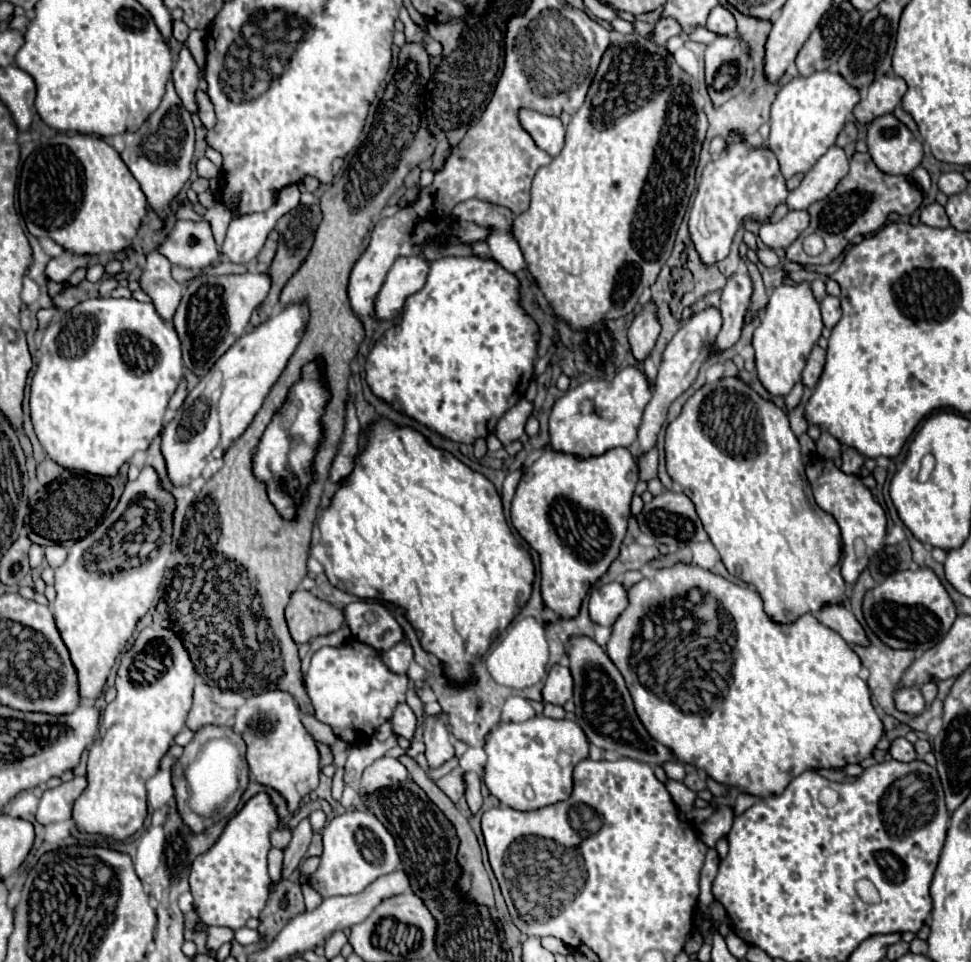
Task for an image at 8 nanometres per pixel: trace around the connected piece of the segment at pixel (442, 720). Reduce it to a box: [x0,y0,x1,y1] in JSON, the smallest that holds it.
[424,713,454,767]

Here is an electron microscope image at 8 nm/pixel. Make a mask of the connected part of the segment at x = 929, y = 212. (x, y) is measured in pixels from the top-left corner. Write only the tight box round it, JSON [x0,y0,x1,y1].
[920,203,950,227]

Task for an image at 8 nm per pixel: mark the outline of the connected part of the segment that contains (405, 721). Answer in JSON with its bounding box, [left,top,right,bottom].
[390,703,416,741]

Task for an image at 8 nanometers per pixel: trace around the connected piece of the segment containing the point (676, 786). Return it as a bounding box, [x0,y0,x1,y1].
[664,779,696,809]

